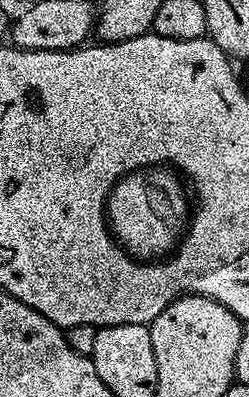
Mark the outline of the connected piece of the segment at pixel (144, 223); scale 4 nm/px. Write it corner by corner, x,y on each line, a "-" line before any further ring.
168,168
124,175
105,202
105,214
113,237
132,257
141,260
156,260
171,253
190,220
190,200
189,197
187,200
184,190
179,175

